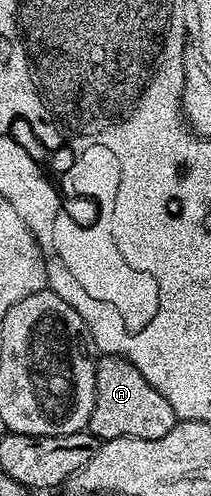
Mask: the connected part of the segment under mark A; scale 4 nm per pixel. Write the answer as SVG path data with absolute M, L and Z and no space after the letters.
M100 356L95 363L95 402L91 418L87 421L87 429L100 442L122 437L137 439L161 439L161 435L169 435L177 424L173 407L169 407L169 399L157 391L123 357Z

